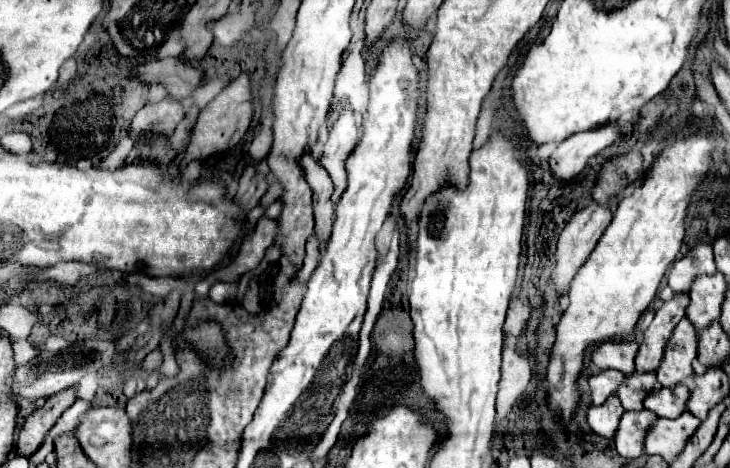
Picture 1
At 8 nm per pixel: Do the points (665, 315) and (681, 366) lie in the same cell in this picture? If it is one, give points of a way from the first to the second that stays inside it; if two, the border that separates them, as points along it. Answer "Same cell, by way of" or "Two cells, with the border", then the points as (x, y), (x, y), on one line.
Two cells, with the border (655, 372), (657, 367), (660, 367), (666, 344), (672, 337), (673, 331), (680, 323), (680, 320), (685, 317)

